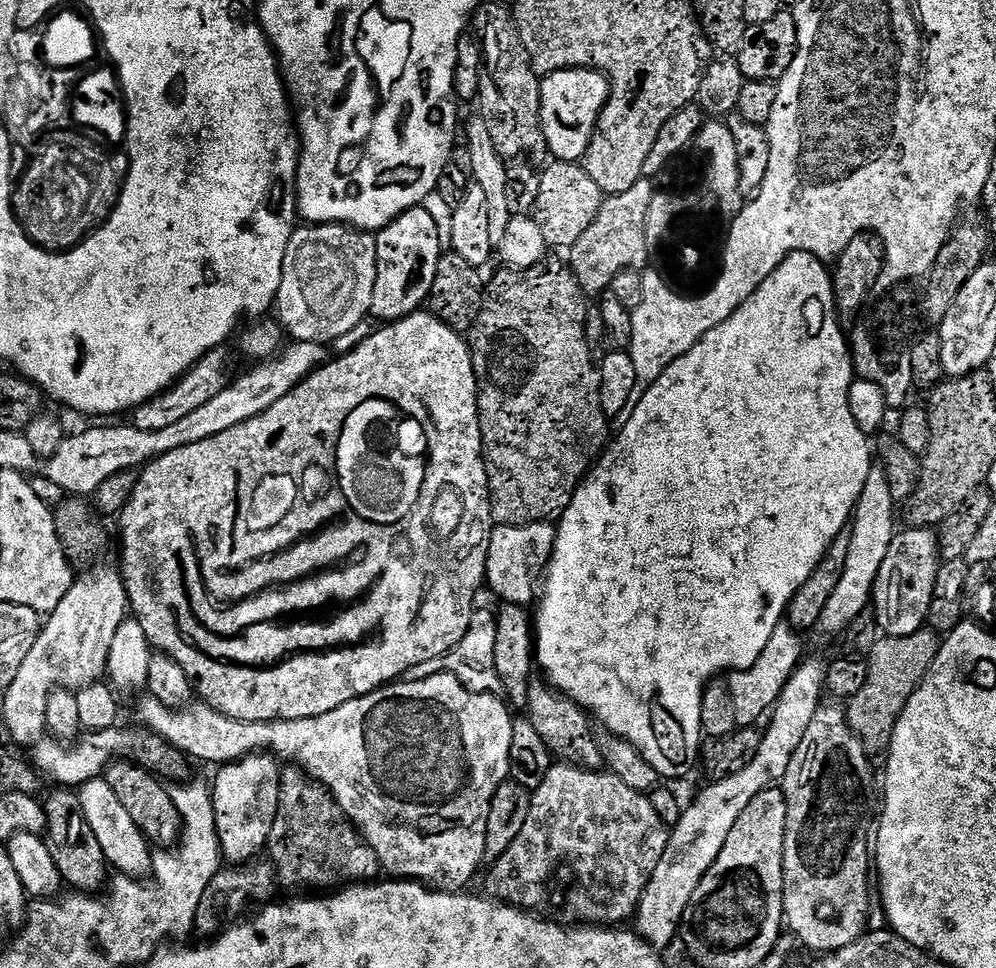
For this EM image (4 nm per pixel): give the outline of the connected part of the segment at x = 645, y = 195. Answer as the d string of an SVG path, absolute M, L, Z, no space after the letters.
M641 178L634 186L630 186L630 190L617 196L608 196L598 210L598 218L590 222L590 230L586 230L586 234L582 234L582 238L578 238L578 242L567 253L567 263L585 297L596 298L609 291L614 278L618 278L622 271L649 267L646 214L654 195L652 184L651 179Z

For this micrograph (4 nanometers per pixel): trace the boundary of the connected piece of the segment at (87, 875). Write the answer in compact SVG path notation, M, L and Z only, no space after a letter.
M72 790L52 791L56 792L50 793L48 801L45 799L42 804L46 825L43 837L48 844L50 858L54 858L60 879L67 887L69 884L69 889L85 894L99 893L109 879L110 865L102 854L102 846L98 846L98 838L94 838L94 830L90 830L90 822L86 822L82 814L79 795Z

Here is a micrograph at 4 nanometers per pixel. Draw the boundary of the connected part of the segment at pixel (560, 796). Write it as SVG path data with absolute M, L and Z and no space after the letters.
M563 762L553 763L552 769L546 774L546 778L542 778L542 786L538 786L531 793L532 801L530 802L530 814L526 814L526 823L522 825L522 830L518 834L518 838L514 838L514 842L510 842L510 846L506 846L506 854L502 854L502 858L491 861L488 873L485 871L484 888L483 891L487 893L491 899L498 900L502 904L510 904L513 908L523 908L525 910L536 910L536 907L543 902L544 883L552 876L552 871L563 862L567 856L574 856L572 864L572 872L574 878L578 881L575 884L570 896L574 900L568 909L562 909L557 916L554 916L555 923L561 924L564 927L573 927L579 921L584 924L591 924L601 927L615 927L620 926L623 920L631 921L636 915L636 907L640 905L640 898L644 893L644 887L650 882L650 878L654 874L654 870L658 866L658 862L662 858L662 854L668 845L668 838L670 835L670 828L664 824L659 817L657 811L651 806L649 797L645 793L638 790L630 790L630 786L626 786L626 782L622 782L622 778L612 775L607 770L598 772L591 772L585 768L579 768L573 764L566 764Z

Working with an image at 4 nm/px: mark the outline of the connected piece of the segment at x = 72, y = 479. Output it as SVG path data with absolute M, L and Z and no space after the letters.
M292 342L287 345L279 354L255 365L256 368L253 372L248 373L246 376L239 376L233 379L229 383L228 387L222 390L222 394L217 394L215 398L210 398L210 402L206 402L206 406L201 406L199 410L194 410L194 414L186 414L186 418L180 419L179 422L174 422L174 426L166 426L166 430L154 430L153 432L146 432L144 430L138 430L135 426L128 426L128 428L88 428L85 432L80 432L77 436L72 434L65 435L63 442L58 446L58 450L54 455L47 457L45 468L42 468L43 475L48 476L49 480L54 482L55 485L60 486L64 493L72 498L88 498L91 497L97 490L98 486L102 486L102 482L106 482L106 478L114 478L114 474L119 472L131 472L139 469L141 466L148 463L149 460L155 460L156 457L166 454L170 450L178 450L182 446L190 446L194 442L206 442L206 438L214 438L214 434L222 434L222 430L230 430L230 426L238 426L242 422L246 422L250 418L260 415L261 412L265 412L270 406L274 406L274 402L278 402L278 398L282 398L286 394L290 394L290 390L294 390L301 382L305 380L311 372L315 372L321 364L325 363L326 355L325 345L315 344L314 342Z

